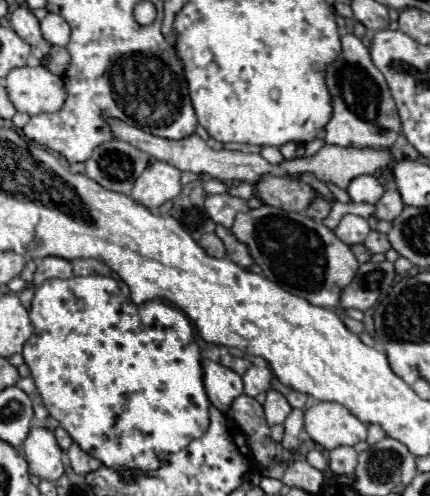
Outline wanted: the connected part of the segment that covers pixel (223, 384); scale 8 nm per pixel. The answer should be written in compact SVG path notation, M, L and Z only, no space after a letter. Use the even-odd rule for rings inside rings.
M201 360L203 366L203 382L207 396L213 406L221 412L229 410L229 404L243 394L243 380L231 368L225 368L213 360Z

